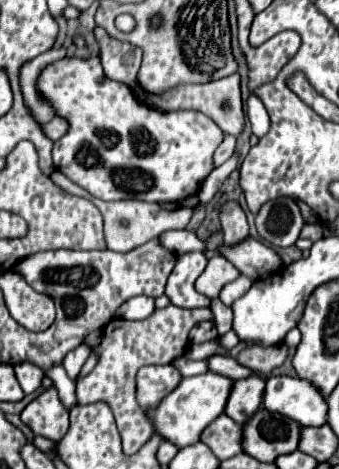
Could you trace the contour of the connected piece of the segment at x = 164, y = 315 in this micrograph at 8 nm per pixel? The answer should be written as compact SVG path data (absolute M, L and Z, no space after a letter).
M165 306L155 310L145 320L125 320L113 318L107 326L107 346L101 342L95 350L99 352L99 364L77 382L77 400L79 404L105 402L109 404L123 446L143 446L151 438L151 422L143 416L141 406L135 400L135 376L141 366L147 364L171 364L175 358L183 356L189 344L189 332L195 324L203 320L213 320L213 312L209 308L177 308Z

